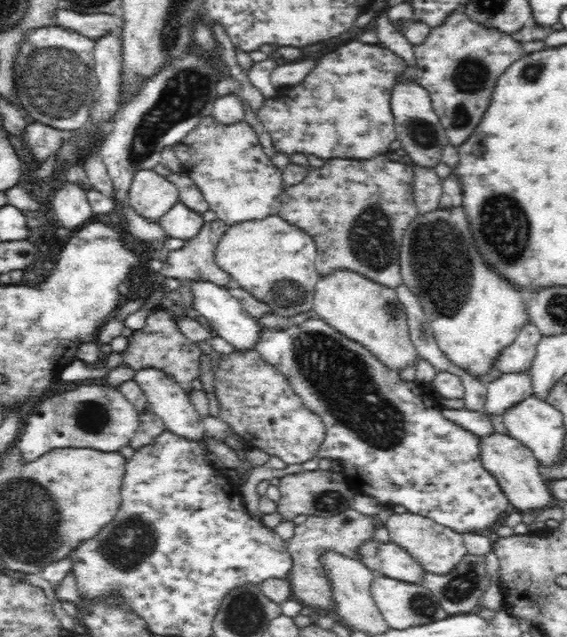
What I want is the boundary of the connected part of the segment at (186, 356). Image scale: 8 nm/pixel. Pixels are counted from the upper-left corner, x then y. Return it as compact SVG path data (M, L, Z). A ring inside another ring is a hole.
M158 308L157 313L148 313L144 326L128 337L127 351L122 351L123 365L131 369L143 370L155 367L171 378L187 393L193 391L193 379L200 373L199 356L202 354L197 343L191 341L178 327L175 315L168 309Z

